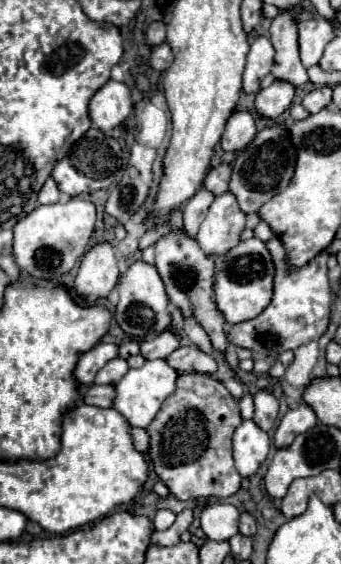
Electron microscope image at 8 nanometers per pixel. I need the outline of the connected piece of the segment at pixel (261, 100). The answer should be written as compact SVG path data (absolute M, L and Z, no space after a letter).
M275 79L269 87L257 93L257 99L255 99L257 111L263 117L277 119L279 115L283 115L283 111L291 107L293 95L295 95L295 87L291 83L281 83L279 79Z

